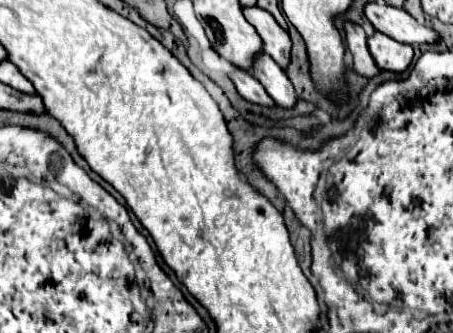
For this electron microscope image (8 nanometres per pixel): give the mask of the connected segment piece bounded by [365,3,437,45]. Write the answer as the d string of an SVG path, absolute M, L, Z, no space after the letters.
M369 3L365 7L365 15L377 31L385 33L387 37L399 43L407 43L407 45L437 43L437 31L417 23L403 9L383 5L383 3Z

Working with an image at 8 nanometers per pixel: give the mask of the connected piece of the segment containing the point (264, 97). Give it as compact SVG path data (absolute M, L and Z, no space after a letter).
M237 69L231 73L231 81L235 83L239 95L249 101L249 103L255 103L255 105L263 105L263 107L273 107L273 99L267 95L267 91L263 89L263 85L247 71L243 69Z

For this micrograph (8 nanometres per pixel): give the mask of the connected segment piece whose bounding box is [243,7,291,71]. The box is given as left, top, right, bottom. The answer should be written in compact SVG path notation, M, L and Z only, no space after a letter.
M247 7L243 9L243 15L263 39L263 51L269 53L269 57L273 57L273 61L285 71L289 65L289 57L291 57L289 33L283 31L277 25L277 21L271 17L271 13L267 13L265 9Z

